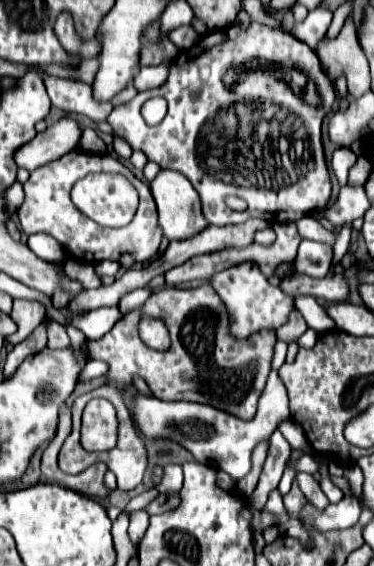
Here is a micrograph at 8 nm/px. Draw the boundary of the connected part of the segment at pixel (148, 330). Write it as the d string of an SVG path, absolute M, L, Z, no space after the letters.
M141 314L137 328L139 328L139 338L143 340L143 344L147 344L153 350L163 350L163 352L169 350L171 336L169 336L167 324L163 320Z

